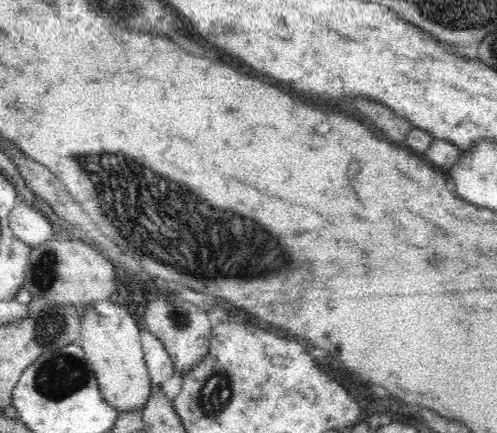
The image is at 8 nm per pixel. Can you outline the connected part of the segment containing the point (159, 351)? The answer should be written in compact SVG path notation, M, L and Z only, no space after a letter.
M146 329L141 331L140 336L144 360L152 379L152 388L161 388L162 382L166 382L168 378L174 376L175 364L157 336Z

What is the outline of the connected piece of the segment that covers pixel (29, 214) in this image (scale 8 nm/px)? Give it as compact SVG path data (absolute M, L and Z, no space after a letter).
M26 198L18 200L10 210L9 223L16 238L30 247L40 246L53 238L52 222L46 215L26 204Z

